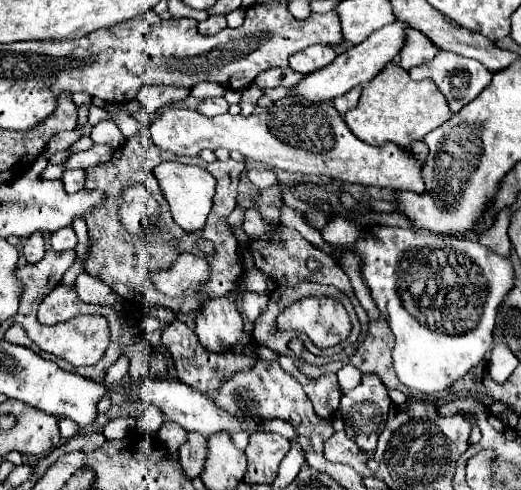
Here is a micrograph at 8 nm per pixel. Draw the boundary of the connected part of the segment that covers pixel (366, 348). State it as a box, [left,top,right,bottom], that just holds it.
[346,317,406,395]

